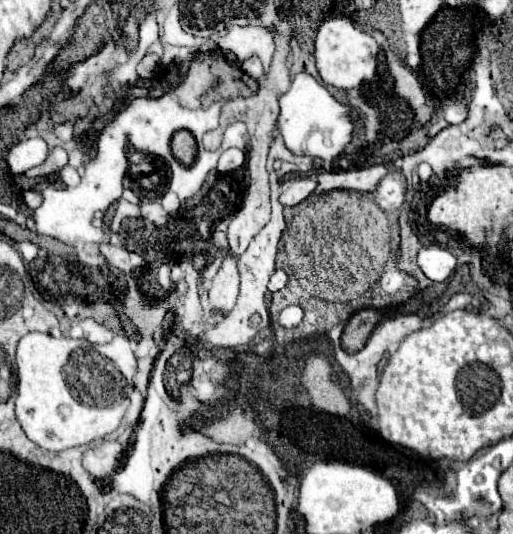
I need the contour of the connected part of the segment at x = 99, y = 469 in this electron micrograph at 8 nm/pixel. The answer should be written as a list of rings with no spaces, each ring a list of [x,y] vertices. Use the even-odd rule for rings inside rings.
[[[104,441],[98,447],[88,449],[82,457],[82,463],[96,479],[106,479],[118,467],[118,461],[122,459],[122,455],[124,455],[124,449],[118,441]]]

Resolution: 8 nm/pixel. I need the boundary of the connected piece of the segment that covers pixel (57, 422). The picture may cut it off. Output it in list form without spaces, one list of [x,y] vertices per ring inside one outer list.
[[[28,333],[20,339],[16,349],[16,371],[18,371],[18,397],[16,397],[16,419],[22,425],[30,441],[48,451],[64,451],[80,445],[88,445],[96,439],[104,439],[118,429],[128,405],[130,377],[120,371],[120,363],[100,353],[92,343],[72,337],[52,337],[48,333]]]

